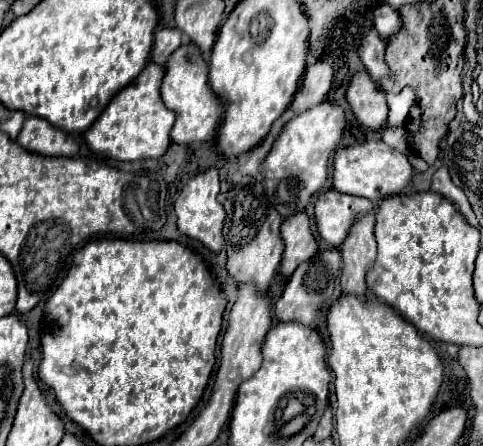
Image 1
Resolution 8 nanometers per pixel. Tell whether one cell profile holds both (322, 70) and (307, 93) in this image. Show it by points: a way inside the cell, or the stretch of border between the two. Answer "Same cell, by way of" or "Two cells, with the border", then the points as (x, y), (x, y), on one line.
Same cell, by way of (313, 81)

